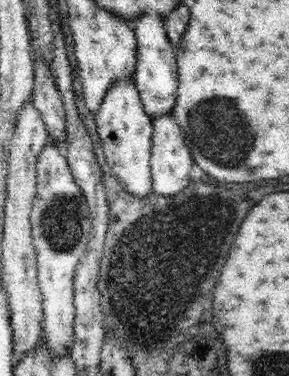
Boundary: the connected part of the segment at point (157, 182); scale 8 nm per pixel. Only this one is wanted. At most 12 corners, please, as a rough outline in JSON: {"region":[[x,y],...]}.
{"region":[[171,113],[152,120],[152,190],[175,196],[194,158]]}

